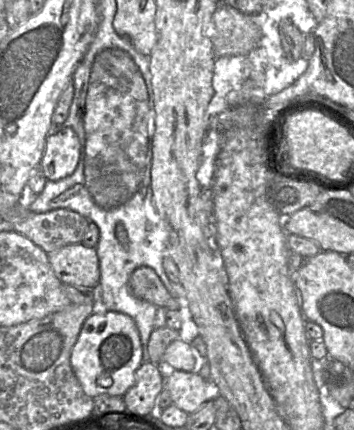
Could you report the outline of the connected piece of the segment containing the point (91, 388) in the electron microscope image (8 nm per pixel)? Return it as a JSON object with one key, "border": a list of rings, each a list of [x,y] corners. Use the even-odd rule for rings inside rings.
{"border":[[[95,310],[83,323],[82,328],[80,330],[80,333],[78,335],[78,338],[71,350],[70,355],[70,365],[72,367],[72,370],[77,377],[83,391],[85,394],[90,396],[91,398],[94,398],[98,395],[107,394],[110,396],[123,396],[127,390],[132,387],[135,383],[135,372],[139,368],[139,366],[142,364],[142,345],[139,337],[138,329],[135,325],[135,322],[131,317],[128,315],[114,312],[114,311],[106,311],[106,310]]]}

